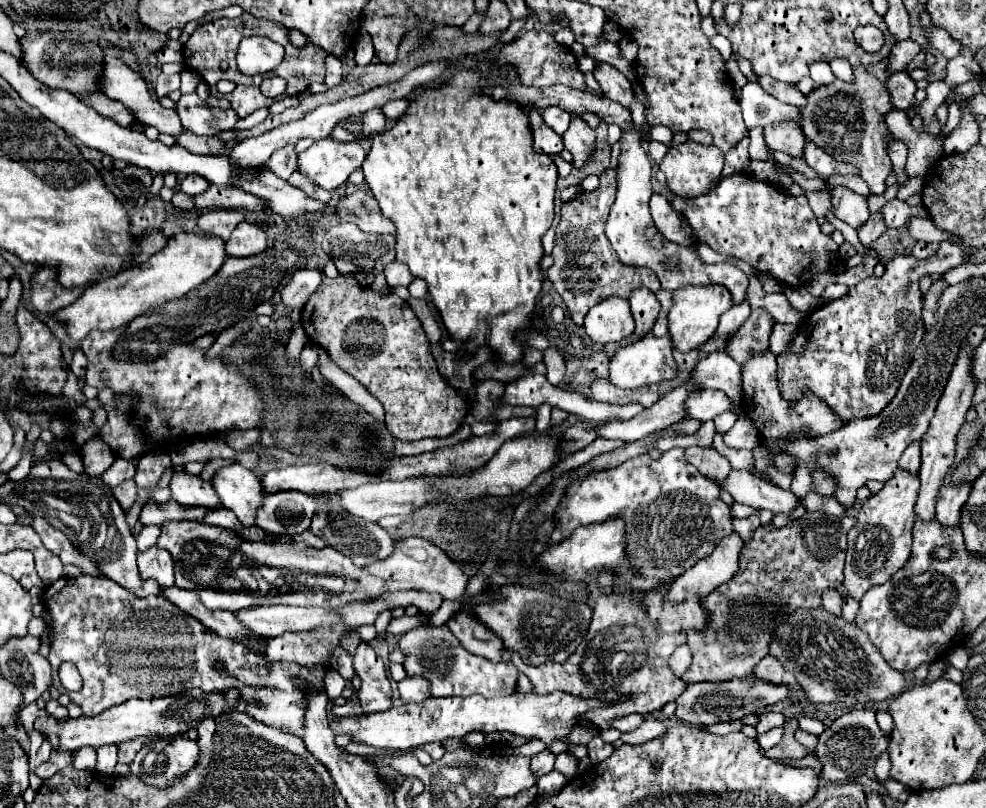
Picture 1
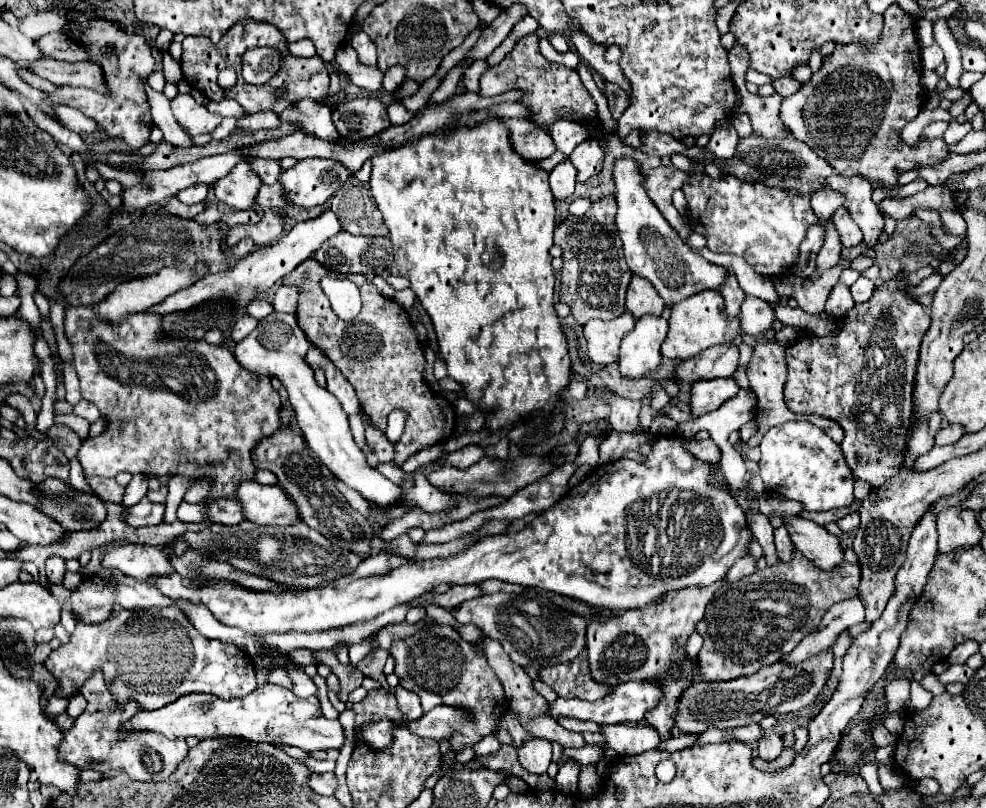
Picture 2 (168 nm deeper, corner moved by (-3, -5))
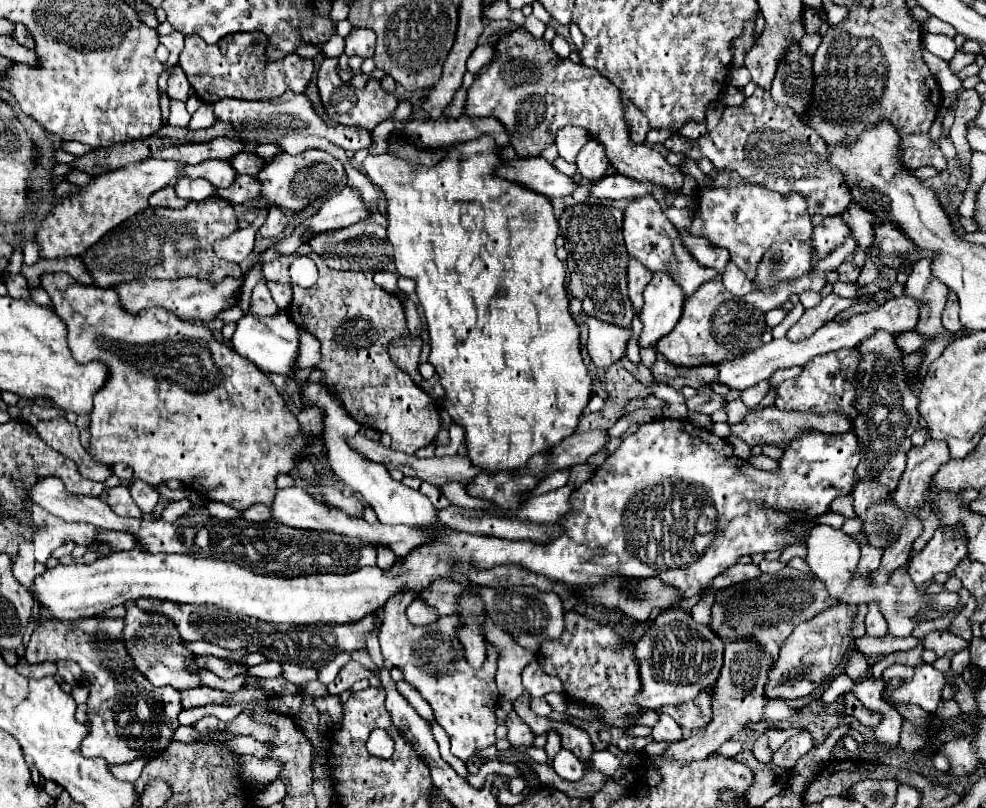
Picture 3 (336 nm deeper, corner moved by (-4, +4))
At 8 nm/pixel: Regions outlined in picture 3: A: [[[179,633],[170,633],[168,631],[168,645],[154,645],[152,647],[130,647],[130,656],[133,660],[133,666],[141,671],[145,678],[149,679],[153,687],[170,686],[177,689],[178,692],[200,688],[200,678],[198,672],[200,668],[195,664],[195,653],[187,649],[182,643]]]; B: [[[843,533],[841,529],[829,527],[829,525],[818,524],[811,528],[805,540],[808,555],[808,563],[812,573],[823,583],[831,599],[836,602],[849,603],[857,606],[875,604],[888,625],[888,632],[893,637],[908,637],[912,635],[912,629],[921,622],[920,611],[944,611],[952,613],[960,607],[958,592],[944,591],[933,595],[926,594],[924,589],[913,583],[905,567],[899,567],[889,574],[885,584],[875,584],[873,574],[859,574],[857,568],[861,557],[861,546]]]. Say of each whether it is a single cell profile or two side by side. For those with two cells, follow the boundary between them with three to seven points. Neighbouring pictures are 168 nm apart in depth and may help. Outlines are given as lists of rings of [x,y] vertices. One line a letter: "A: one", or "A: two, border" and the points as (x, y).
A: one
B: one

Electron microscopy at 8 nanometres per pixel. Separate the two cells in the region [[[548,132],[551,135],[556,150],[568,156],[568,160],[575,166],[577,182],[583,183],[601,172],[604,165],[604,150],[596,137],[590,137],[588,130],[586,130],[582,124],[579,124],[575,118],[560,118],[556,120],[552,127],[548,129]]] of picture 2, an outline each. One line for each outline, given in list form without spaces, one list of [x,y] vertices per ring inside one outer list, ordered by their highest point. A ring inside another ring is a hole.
[[[560,118],[556,120],[552,127],[548,129],[548,132],[551,135],[556,150],[568,157],[574,152],[574,148],[578,144],[582,144],[583,140],[590,137],[588,130],[582,124],[579,124],[575,118]]]
[[[596,137],[583,140],[568,159],[576,168],[576,181],[585,182],[603,169],[604,150]]]

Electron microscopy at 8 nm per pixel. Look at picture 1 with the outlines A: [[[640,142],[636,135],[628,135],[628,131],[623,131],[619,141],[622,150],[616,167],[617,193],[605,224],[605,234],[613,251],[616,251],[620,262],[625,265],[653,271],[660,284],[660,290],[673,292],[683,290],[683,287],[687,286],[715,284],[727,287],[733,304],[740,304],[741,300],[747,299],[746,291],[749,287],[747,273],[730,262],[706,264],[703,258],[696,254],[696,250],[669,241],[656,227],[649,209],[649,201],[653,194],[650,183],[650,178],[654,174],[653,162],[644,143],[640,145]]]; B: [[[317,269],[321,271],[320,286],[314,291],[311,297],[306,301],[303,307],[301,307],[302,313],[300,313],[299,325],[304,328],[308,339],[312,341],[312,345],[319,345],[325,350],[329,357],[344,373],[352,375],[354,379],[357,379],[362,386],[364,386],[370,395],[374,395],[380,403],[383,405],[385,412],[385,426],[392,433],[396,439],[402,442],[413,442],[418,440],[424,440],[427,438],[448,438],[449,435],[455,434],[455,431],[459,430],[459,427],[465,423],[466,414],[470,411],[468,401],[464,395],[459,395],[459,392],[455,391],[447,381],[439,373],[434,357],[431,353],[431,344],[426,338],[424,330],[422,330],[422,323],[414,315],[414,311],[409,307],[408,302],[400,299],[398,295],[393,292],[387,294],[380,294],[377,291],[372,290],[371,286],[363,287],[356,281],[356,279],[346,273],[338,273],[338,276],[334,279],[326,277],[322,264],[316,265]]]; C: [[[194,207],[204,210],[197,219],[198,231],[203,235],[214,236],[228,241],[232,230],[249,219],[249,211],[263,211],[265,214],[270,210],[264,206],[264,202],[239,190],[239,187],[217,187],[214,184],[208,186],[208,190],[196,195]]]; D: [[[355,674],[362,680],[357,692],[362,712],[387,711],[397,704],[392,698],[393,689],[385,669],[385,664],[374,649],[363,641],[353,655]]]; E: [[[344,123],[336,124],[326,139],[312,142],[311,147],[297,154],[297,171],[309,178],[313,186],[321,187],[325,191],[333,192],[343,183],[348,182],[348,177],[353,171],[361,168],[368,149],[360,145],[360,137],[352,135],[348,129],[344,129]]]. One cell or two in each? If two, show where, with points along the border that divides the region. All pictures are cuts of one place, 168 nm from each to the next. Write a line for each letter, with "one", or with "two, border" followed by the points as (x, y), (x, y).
A: one
B: one
C: two, border (204, 211), (216, 208), (240, 209), (246, 214)
D: one
E: two, border (328, 136), (340, 141), (357, 140)

